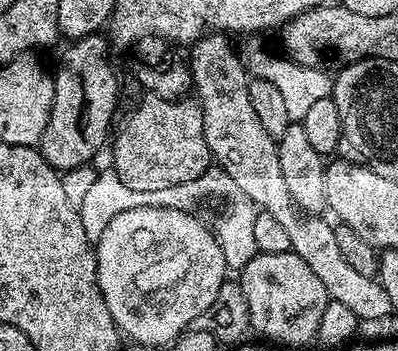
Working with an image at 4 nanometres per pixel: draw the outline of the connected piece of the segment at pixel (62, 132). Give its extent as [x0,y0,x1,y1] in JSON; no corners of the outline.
[37,33,119,173]

